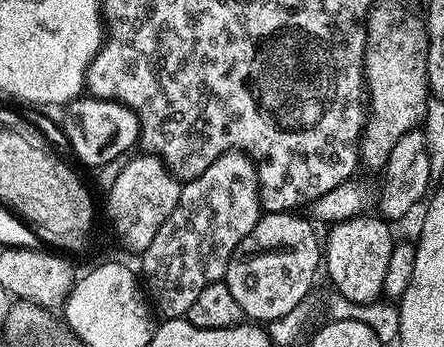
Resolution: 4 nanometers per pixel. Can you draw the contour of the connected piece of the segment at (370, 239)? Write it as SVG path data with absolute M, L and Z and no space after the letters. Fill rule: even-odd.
M361 215L335 222L322 241L324 267L335 292L356 304L376 301L384 289L386 270L394 244L389 222L379 215Z

